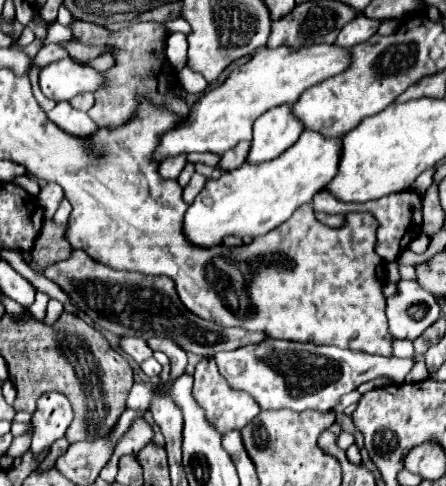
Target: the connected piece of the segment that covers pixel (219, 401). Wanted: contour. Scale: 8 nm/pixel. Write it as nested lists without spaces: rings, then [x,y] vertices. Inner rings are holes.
[[[202,358],[200,364],[196,366],[196,372],[194,372],[194,396],[196,396],[196,402],[206,408],[208,420],[212,420],[216,424],[220,434],[230,432],[234,428],[244,428],[260,412],[260,406],[256,404],[256,400],[248,392],[240,392],[240,390],[234,390],[234,388],[228,386],[228,382],[220,376],[214,358]]]

